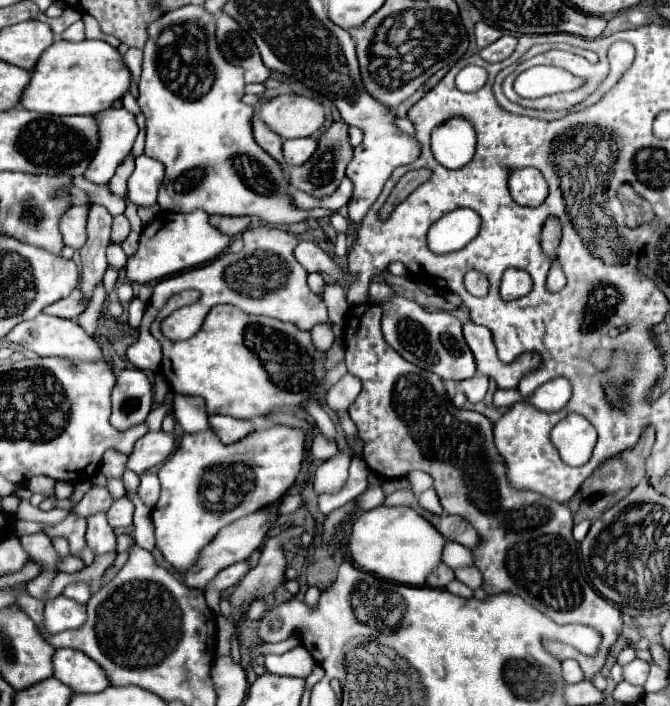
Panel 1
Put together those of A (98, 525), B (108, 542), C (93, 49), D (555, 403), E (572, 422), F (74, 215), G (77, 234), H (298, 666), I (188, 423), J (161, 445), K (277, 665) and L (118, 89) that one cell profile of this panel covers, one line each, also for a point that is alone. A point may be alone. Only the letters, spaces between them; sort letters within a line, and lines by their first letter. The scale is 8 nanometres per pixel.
A B
C L
D
E
F G
H K
I
J

